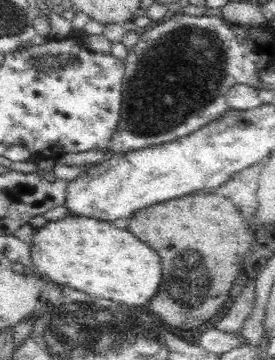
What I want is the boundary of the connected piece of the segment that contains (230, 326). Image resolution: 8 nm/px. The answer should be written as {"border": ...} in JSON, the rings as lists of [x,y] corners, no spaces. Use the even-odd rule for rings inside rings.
{"border":[[[250,280],[242,287],[228,313],[215,324],[214,328],[225,333],[239,331],[247,316],[252,312],[255,301],[255,284]]]}

